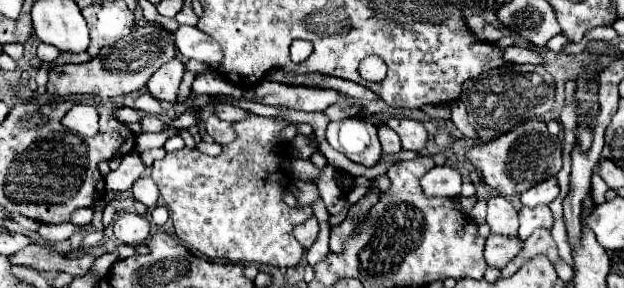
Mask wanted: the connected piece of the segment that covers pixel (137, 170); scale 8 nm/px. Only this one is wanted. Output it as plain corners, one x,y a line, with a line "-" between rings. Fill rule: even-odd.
124,156
122,164
104,178
106,180
106,188
110,192
122,194
134,184
134,180
138,180
144,174
144,170
146,168
142,166
140,156

